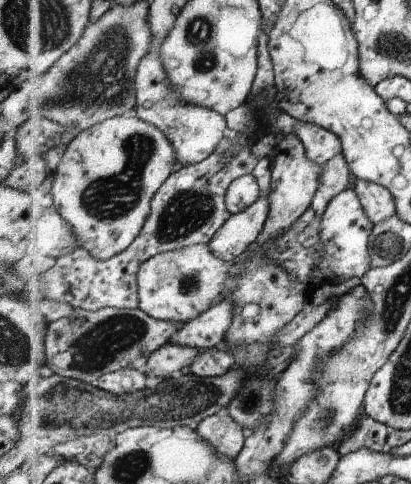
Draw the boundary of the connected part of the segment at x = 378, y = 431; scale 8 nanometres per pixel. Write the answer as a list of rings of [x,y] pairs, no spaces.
[[[364,414],[360,419],[360,424],[357,424],[357,428],[349,436],[345,436],[337,449],[341,456],[361,448],[370,448],[375,452],[386,451],[390,434],[391,428],[388,425]]]

